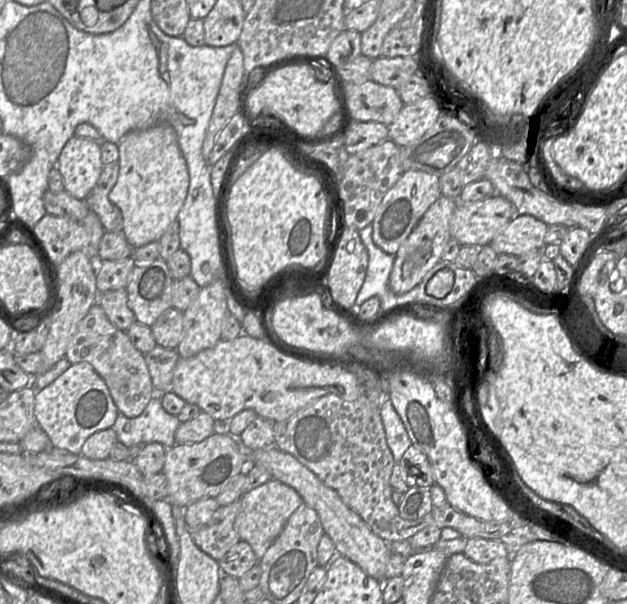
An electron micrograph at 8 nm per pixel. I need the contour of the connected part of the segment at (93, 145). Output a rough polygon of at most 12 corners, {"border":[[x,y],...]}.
{"border":[[74,135],[56,168],[85,200],[103,169],[101,144]]}

